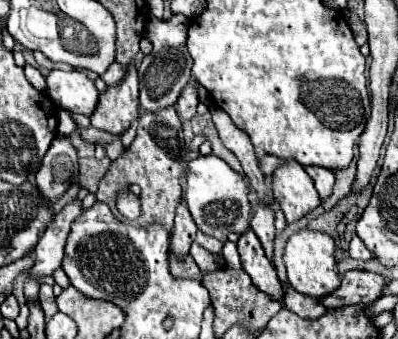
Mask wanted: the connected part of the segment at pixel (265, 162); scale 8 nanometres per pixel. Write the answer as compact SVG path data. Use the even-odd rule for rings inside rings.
M266 155L266 157L262 157L262 161L260 161L260 169L262 169L262 173L266 175L266 179L270 179L272 177L272 173L274 173L274 169L278 167L278 165L282 165L284 160L278 159L278 157L274 157L274 155Z

